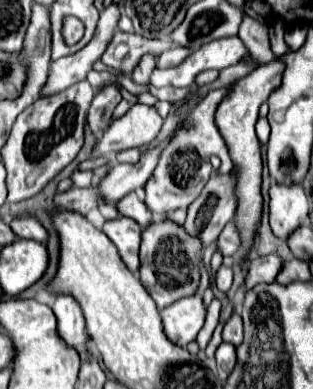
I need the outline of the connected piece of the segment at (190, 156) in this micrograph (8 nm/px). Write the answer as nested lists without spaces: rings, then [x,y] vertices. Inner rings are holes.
[[[229,88],[210,90],[207,95],[190,108],[188,118],[178,125],[167,146],[161,152],[157,170],[145,184],[145,204],[153,214],[167,214],[177,208],[187,208],[207,184],[213,168],[209,158],[211,156],[227,156],[227,144],[219,134],[215,124],[215,112],[219,103],[229,92]]]

